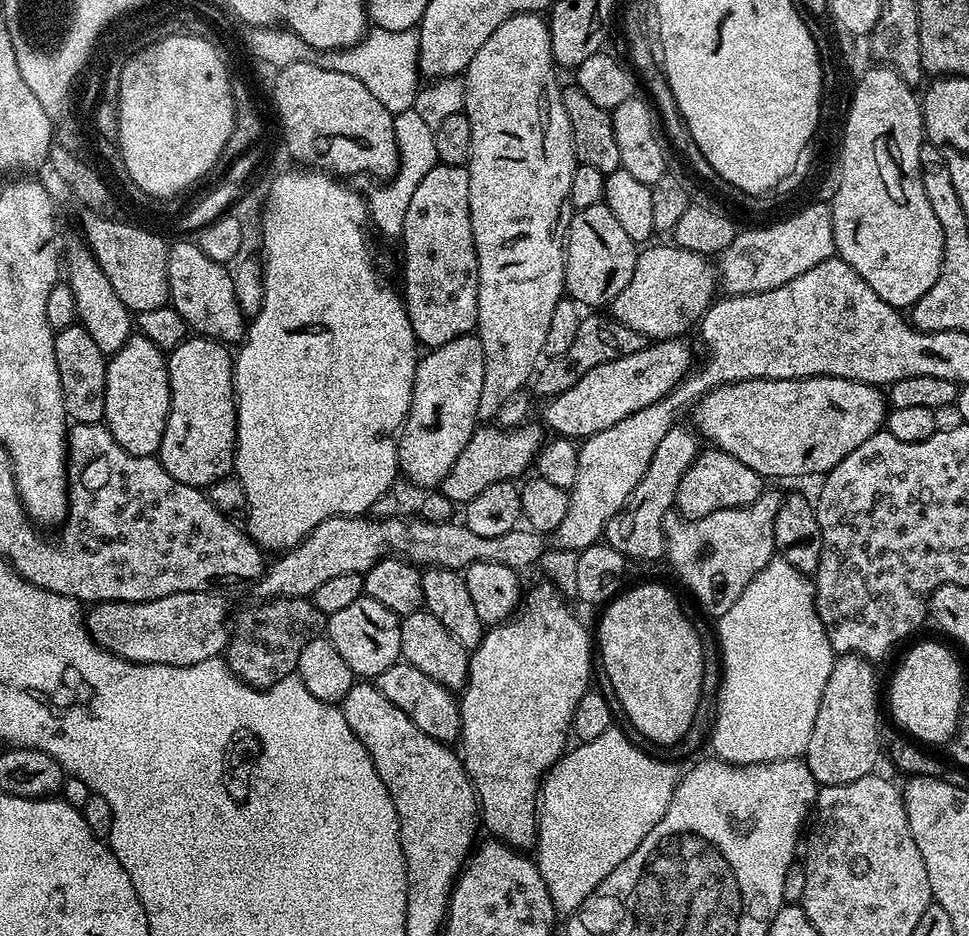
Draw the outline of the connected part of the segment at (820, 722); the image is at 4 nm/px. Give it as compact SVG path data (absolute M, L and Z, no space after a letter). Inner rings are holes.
M844 654L832 665L806 749L806 763L817 785L845 784L869 775L875 769L872 767L880 752L880 692L876 689L876 672L867 663L871 664L863 655Z

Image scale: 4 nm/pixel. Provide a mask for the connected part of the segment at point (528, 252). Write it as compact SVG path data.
M522 12L512 16L482 42L482 46L474 54L466 69L466 91L464 93L464 108L472 131L472 154L466 165L470 178L470 214L472 215L472 233L476 243L478 258L478 318L475 331L480 337L480 345L484 351L484 370L500 370L500 364L506 364L506 356L516 356L520 348L496 348L496 346L520 346L522 340L530 340L536 336L536 320L540 320L540 306L546 306L546 292L557 292L565 295L564 287L564 258L568 238L568 222L572 218L573 206L570 202L570 178L577 166L576 151L572 145L572 127L566 114L562 84L556 81L557 65L552 58L552 33L547 19L531 12Z

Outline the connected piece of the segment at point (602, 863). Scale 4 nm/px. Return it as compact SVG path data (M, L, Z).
M616 726L610 727L606 730L606 734L598 734L598 738L577 743L575 745L577 748L575 746L569 747L564 755L557 760L556 765L548 769L542 777L536 814L536 842L534 845L536 856L534 855L534 863L540 869L540 873L543 874L552 904L557 913L560 914L575 913L576 909L582 906L582 902L586 902L586 898L590 898L590 894L604 881L605 877L640 845L642 838L646 838L646 834L650 834L650 830L664 816L668 803L672 800L672 791L676 789L678 783L678 771L676 772L677 765L675 763L667 762L668 764L663 764L662 761L647 756L638 745L631 744L619 732L618 728Z

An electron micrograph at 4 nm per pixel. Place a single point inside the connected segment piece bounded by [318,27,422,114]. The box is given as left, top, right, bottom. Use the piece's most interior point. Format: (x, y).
(388, 63)

